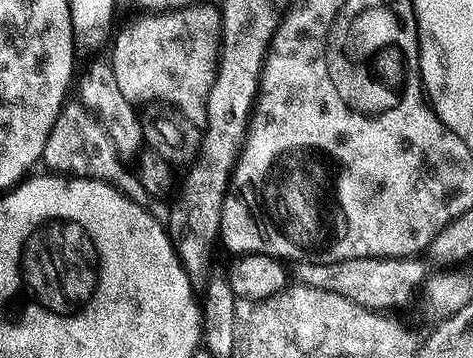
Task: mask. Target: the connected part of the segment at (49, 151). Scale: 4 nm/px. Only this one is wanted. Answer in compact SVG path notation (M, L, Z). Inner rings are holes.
M67 103L58 114L56 124L45 141L45 150L42 153L42 162L51 169L51 173L60 176L75 178L94 178L101 182L109 182L116 187L127 201L136 205L145 203L150 198L147 190L138 178L137 173L131 169L126 170L126 165L117 150L111 143L110 137L104 132L101 124L90 114L89 110L80 103Z

